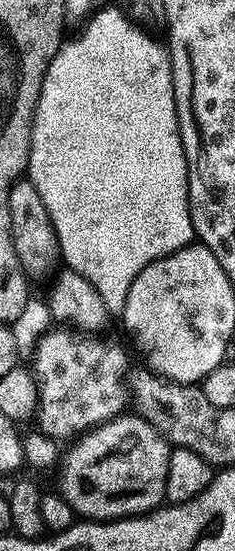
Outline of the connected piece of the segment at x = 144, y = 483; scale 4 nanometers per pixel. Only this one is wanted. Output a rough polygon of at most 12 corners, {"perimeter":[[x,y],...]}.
{"perimeter":[[117,416],[62,458],[80,518],[118,521],[164,504],[172,446]]}

